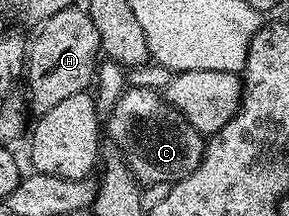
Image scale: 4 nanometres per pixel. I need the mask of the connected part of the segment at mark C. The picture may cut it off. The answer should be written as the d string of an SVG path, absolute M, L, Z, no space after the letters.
M127 86L116 105L109 108L108 115L110 139L118 146L117 154L125 159L126 166L139 184L173 185L188 177L202 164L202 155L206 152L206 139L152 88Z

